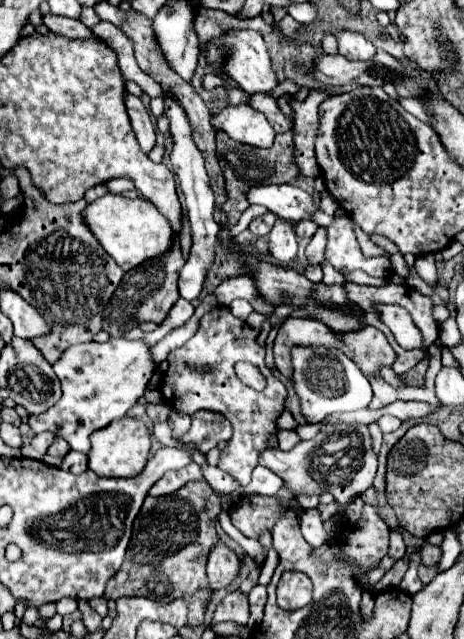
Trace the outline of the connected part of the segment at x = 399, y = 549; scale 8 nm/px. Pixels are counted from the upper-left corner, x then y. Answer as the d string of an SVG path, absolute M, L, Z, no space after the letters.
M391 528L389 556L393 556L393 558L397 558L397 560L399 560L399 558L405 554L405 550L407 550L407 546L405 546L405 542L403 542L403 536L401 536L399 528Z

